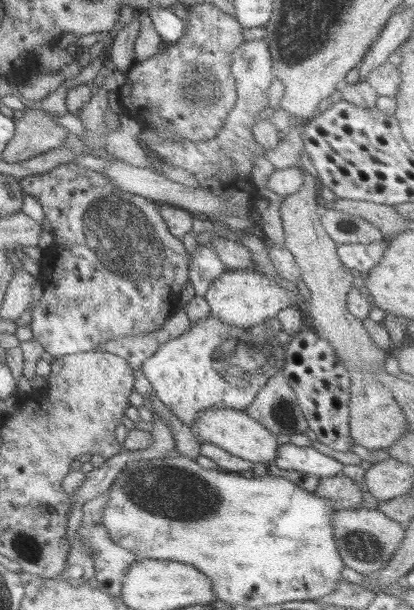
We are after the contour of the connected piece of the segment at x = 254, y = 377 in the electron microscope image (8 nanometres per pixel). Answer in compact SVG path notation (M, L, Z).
M210 315L191 325L191 329L185 334L165 342L151 358L143 362L140 369L151 383L156 397L181 422L192 428L197 414L211 407L245 411L268 381L281 373L285 355L284 345L279 344L276 339L257 340L249 337L247 330L223 323L219 318Z

